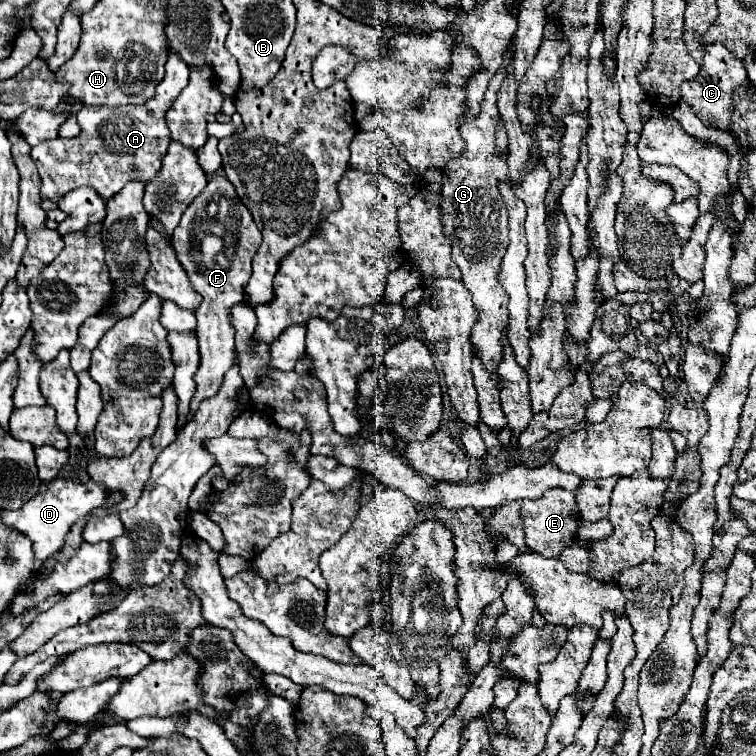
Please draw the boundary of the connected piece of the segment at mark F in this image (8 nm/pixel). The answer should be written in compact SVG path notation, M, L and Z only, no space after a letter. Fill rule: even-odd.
M222 170L208 174L206 188L200 192L200 196L194 198L194 202L182 214L182 220L172 234L172 248L178 256L178 262L190 276L190 286L198 290L198 294L202 296L202 304L198 304L198 308L194 310L194 316L198 320L196 334L202 364L194 376L196 394L190 404L190 416L198 410L198 404L202 400L218 392L224 374L228 372L228 368L234 366L234 328L230 324L228 308L242 302L244 286L252 272L252 258L258 252L260 240L262 236L252 220L252 214L238 198L226 174ZM202 234L218 236L222 238L222 242L212 242L210 246L206 246L206 242L194 242L194 238Z

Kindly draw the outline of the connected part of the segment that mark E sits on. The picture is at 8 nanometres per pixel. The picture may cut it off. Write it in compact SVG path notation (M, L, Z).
M562 488L546 490L540 500L524 500L522 508L520 508L520 516L524 522L526 546L530 546L534 552L538 552L546 558L558 558L562 554L562 550L572 546L576 540L576 530L580 524L578 506L576 506L574 494L570 494Z

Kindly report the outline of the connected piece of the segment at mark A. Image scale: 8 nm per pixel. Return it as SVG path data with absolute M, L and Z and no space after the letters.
M170 54L166 62L166 76L158 84L154 98L146 100L142 106L84 106L78 112L78 124L82 126L80 136L44 140L42 144L34 146L32 160L36 162L42 178L42 198L58 202L66 192L72 192L80 186L90 186L98 192L98 196L108 200L132 178L140 178L144 184L150 182L162 168L162 158L172 142L164 116L170 104L186 88L189 76L190 68L176 54Z

